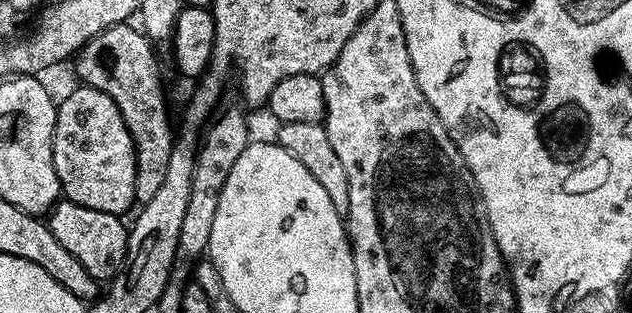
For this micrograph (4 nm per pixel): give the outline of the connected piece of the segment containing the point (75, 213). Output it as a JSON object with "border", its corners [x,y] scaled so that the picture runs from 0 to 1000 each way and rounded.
{"border":[[[101,633],[84,655],[74,690],[74,712],[81,748],[93,767],[95,783],[125,831],[131,863],[144,875],[157,901],[177,898],[191,863],[191,843],[201,812],[204,748],[201,716],[182,677],[144,671],[138,658],[125,658],[119,645]]]}

